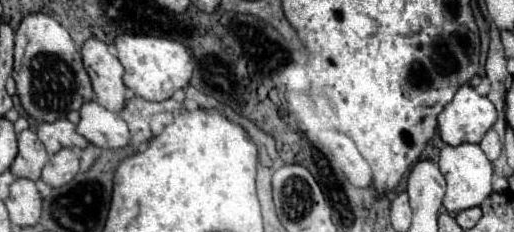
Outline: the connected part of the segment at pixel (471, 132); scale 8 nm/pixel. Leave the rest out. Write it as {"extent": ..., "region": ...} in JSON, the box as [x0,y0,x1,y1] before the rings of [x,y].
{"extent":[439,85,497,145],"region":[[[463,85],[439,117],[439,133],[447,145],[479,143],[497,121],[493,103],[471,85]]]}

